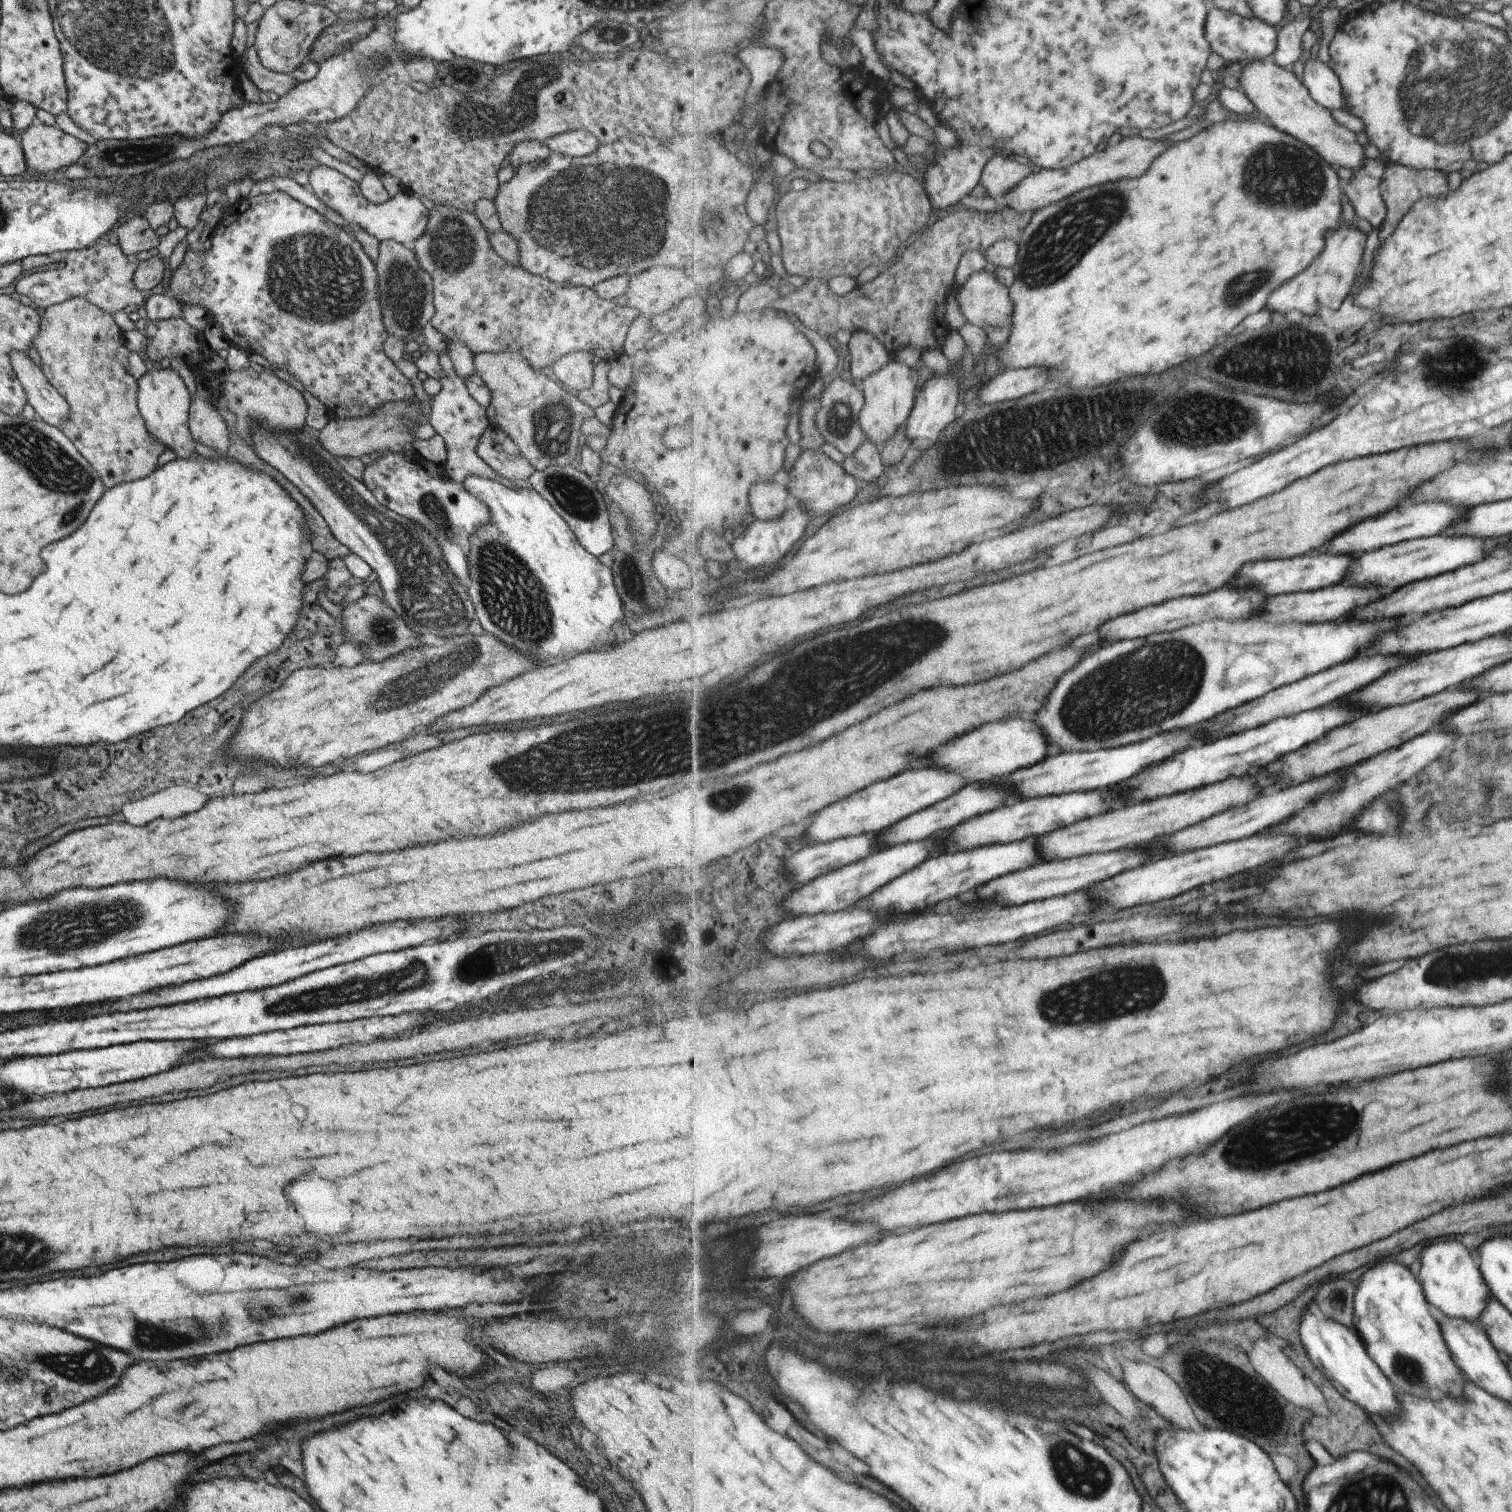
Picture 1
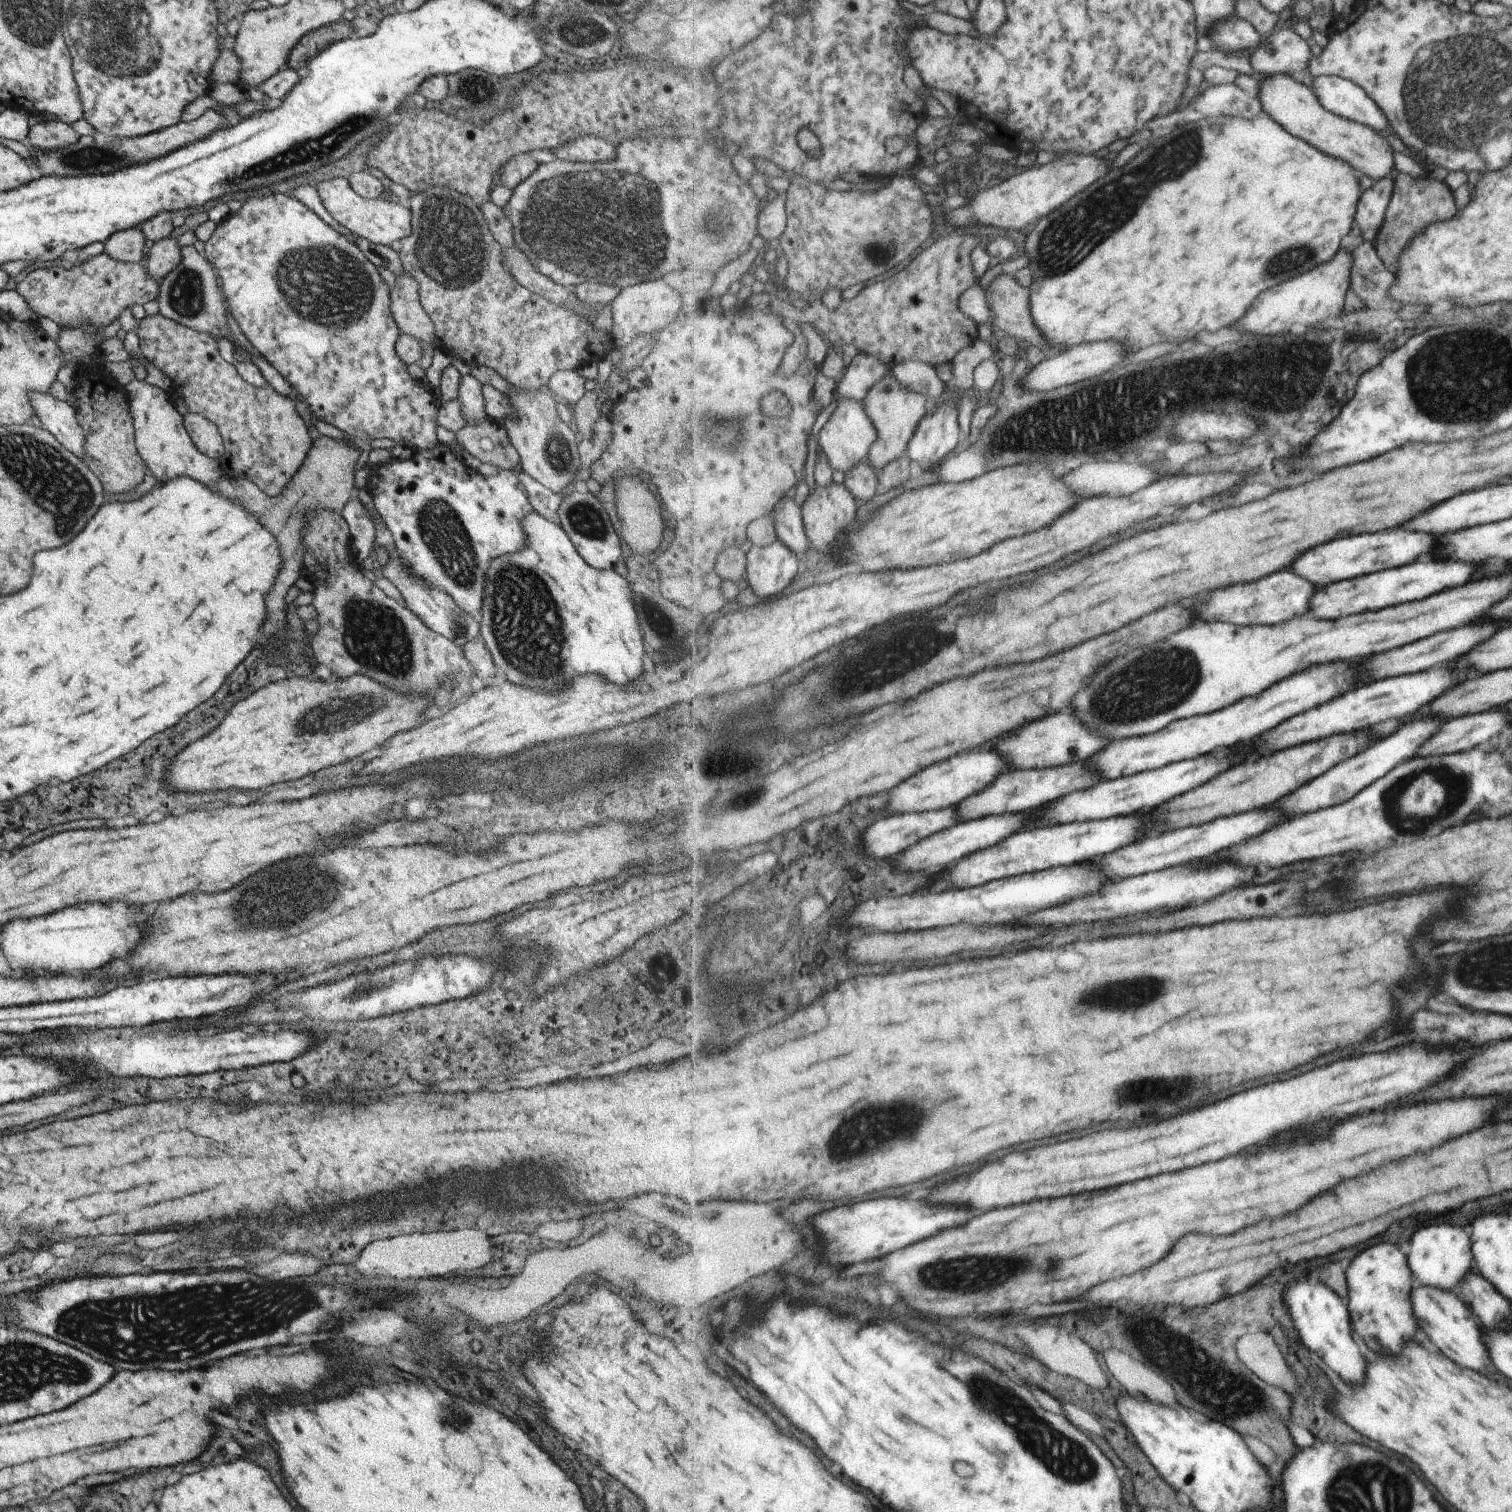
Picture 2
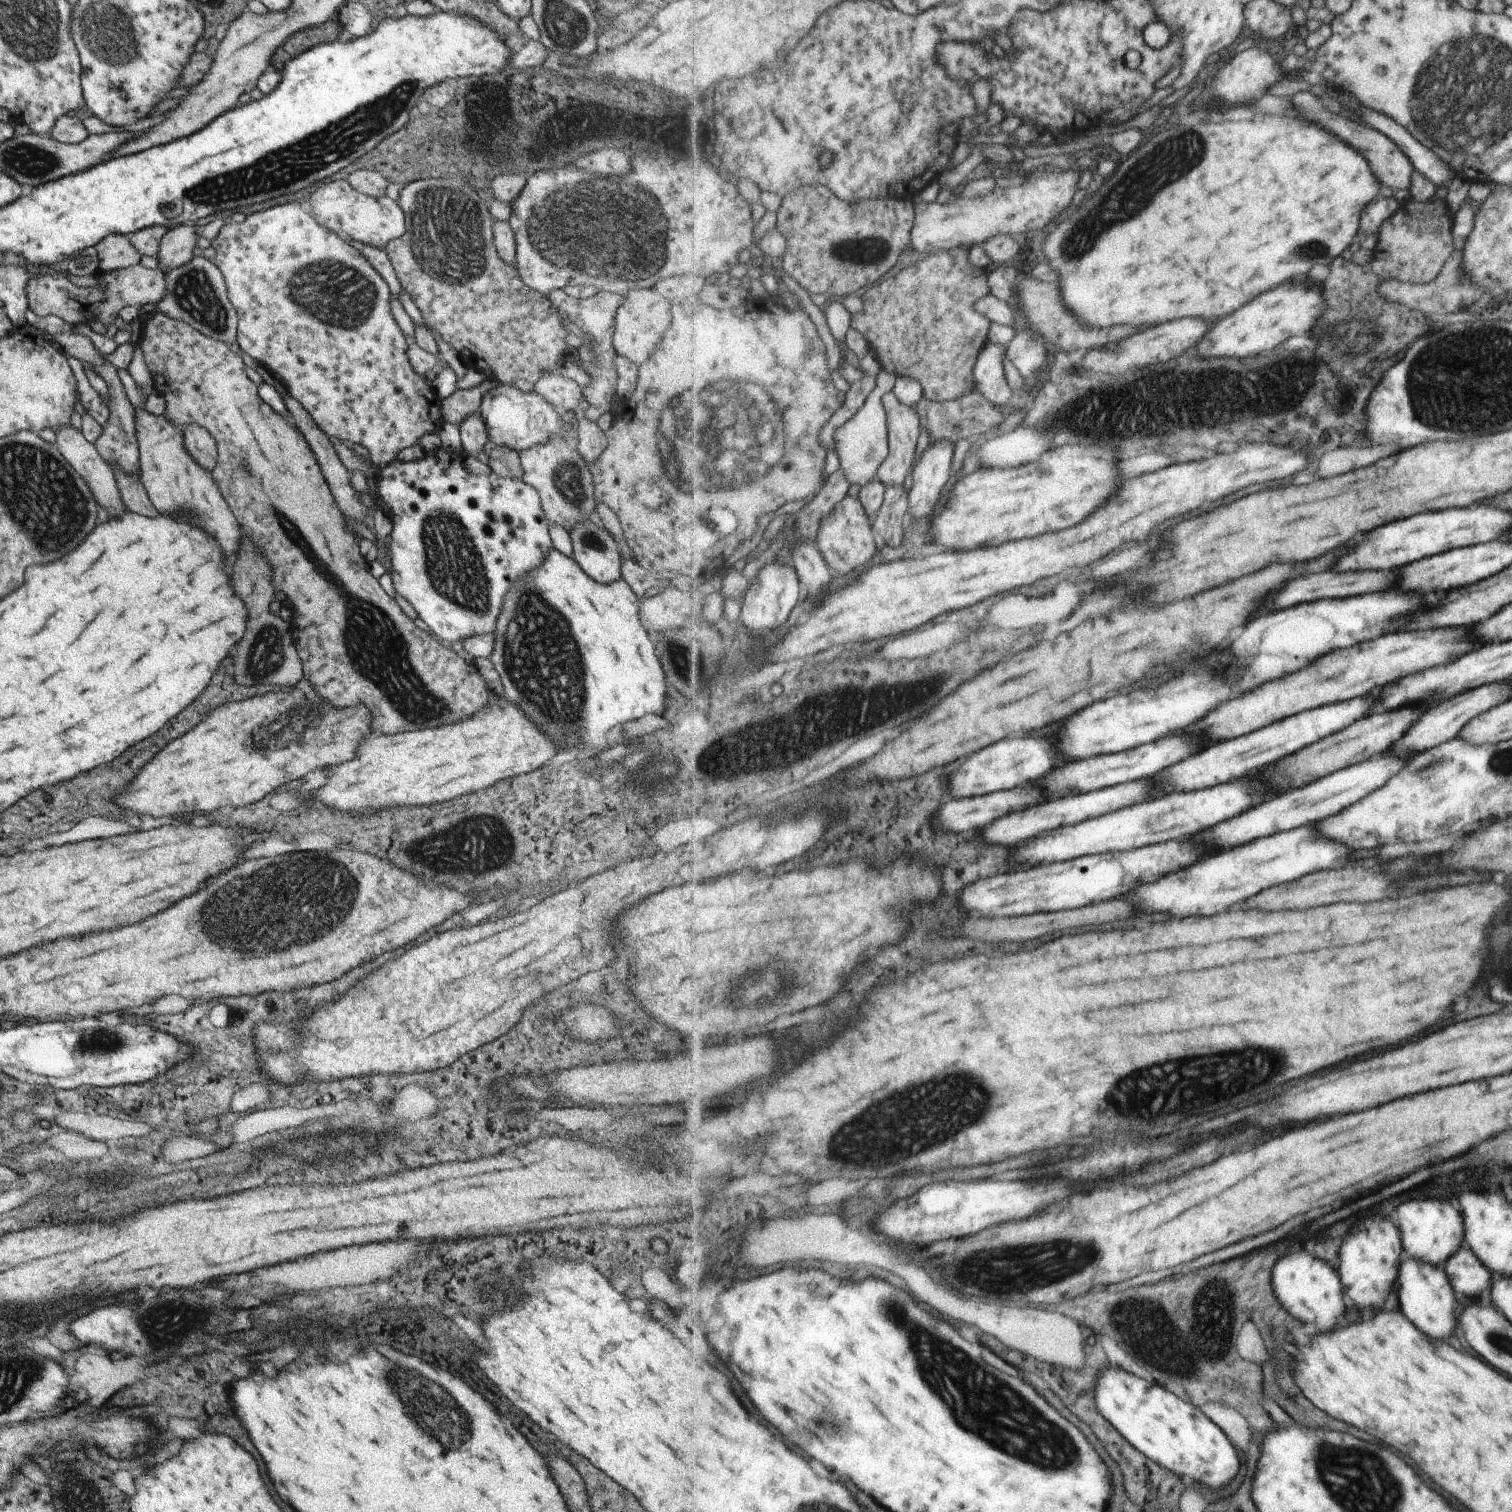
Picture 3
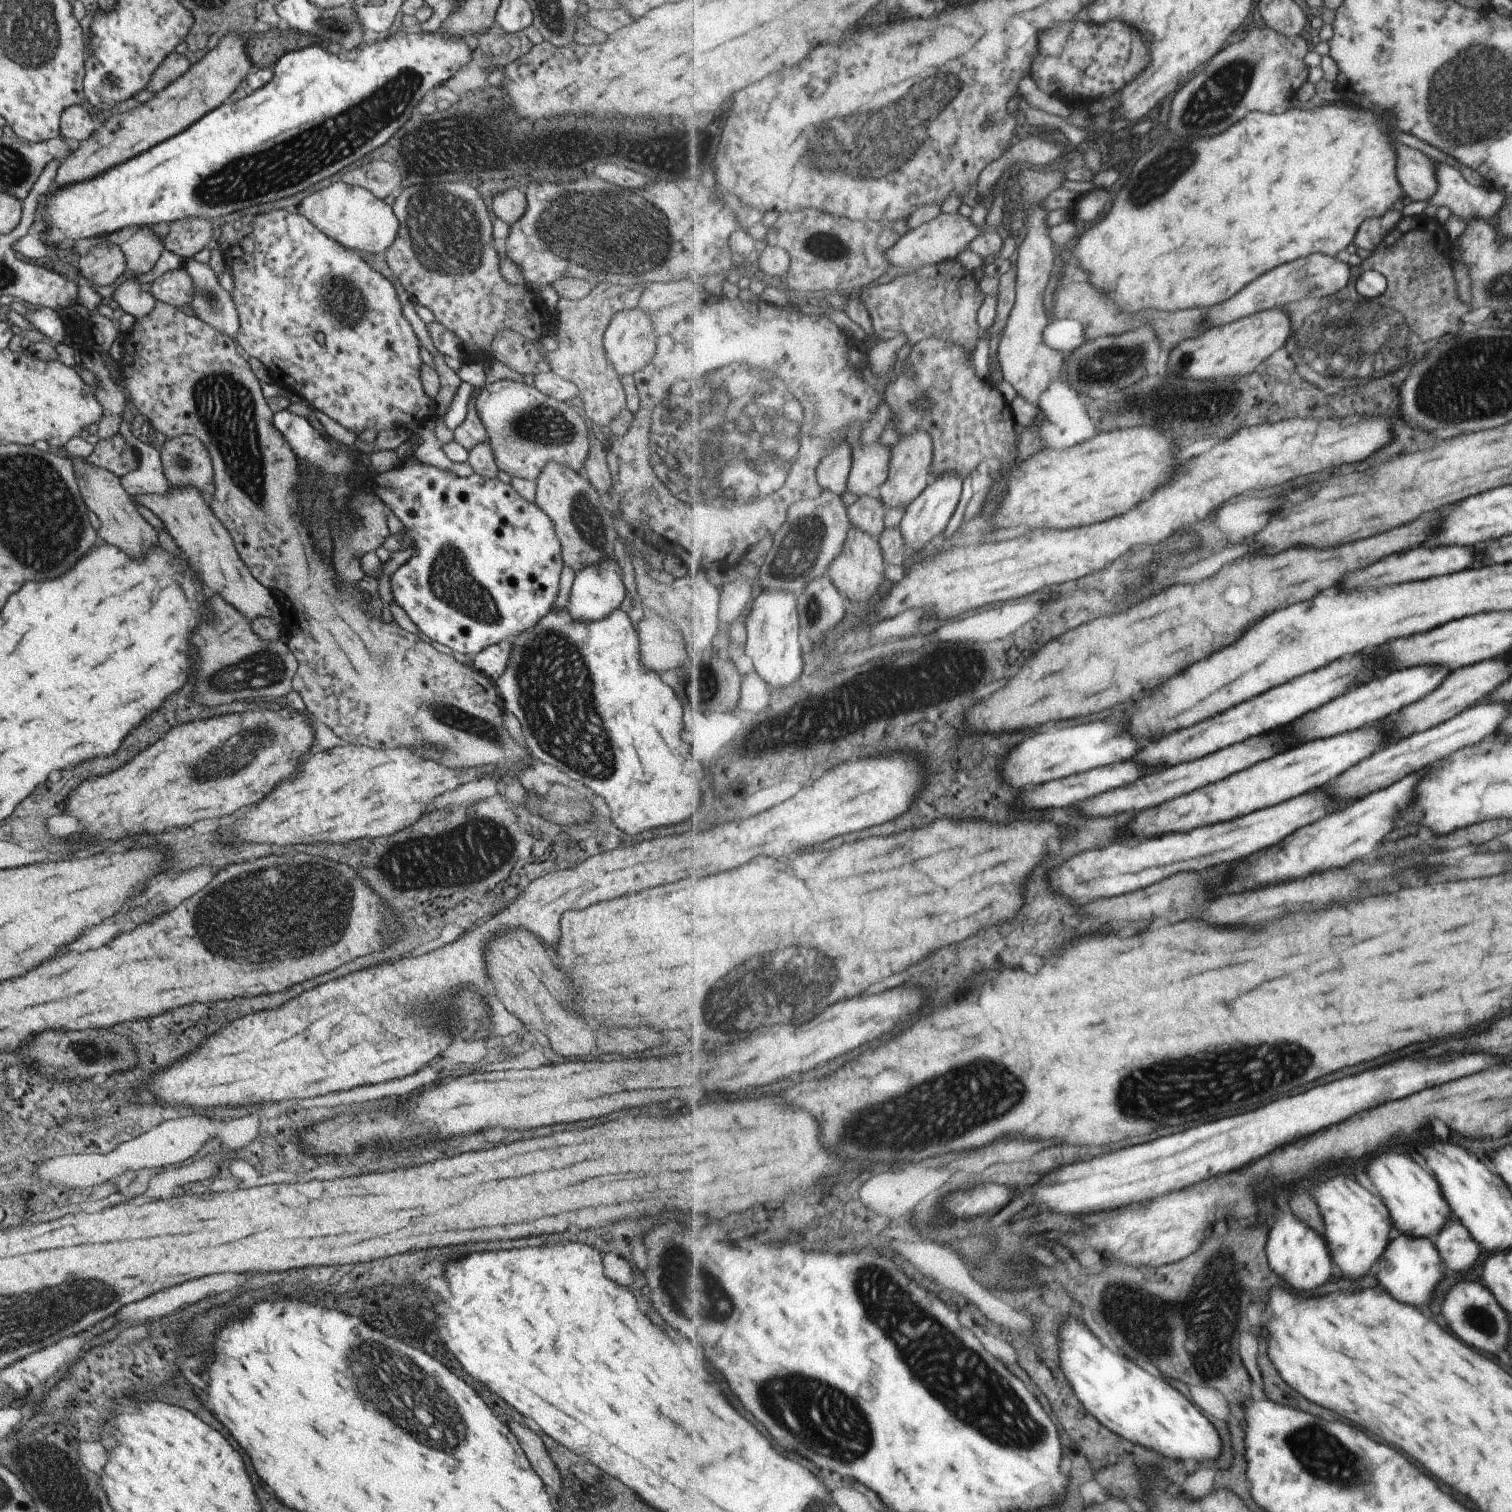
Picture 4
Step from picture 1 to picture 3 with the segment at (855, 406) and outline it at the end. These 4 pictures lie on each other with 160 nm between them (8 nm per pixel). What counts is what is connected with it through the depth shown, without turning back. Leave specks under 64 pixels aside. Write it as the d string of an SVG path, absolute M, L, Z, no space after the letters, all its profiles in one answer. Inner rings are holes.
M883 371L876 378L875 391L869 396L869 399L861 412L855 418L851 418L844 426L841 426L835 434L835 442L837 442L837 456L840 460L840 469L845 473L850 484L858 484L860 487L877 480L877 472L881 468L881 464L885 464L885 460L891 454L891 446L889 445L889 424L887 419L887 410L883 406L883 396L894 391L897 384L898 376Z

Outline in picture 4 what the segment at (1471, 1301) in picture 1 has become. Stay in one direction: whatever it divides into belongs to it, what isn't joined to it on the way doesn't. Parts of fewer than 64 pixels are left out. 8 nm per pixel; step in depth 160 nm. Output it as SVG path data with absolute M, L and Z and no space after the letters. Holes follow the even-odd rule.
M1385 1152L1369 1162L1367 1176L1385 1204L1389 1204L1389 1212L1393 1212L1393 1228L1397 1228L1397 1232L1429 1238L1445 1226L1445 1218L1449 1218L1447 1202L1441 1198L1441 1190L1435 1180L1431 1180L1425 1170L1413 1164L1413 1160L1405 1158L1399 1152Z

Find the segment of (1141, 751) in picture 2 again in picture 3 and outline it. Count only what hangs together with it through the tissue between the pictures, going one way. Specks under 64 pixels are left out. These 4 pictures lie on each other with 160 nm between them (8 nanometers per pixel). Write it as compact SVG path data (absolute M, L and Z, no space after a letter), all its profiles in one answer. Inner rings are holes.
M1439 628L1433 632L1407 632L1407 634L1387 634L1373 638L1369 642L1355 644L1353 648L1329 652L1329 656L1321 656L1321 660L1309 664L1307 668L1289 674L1281 680L1273 680L1269 684L1263 684L1263 688L1255 688L1245 696L1239 696L1235 700L1228 700L1220 707L1209 711L1196 723L1189 725L1185 730L1175 734L1184 734L1189 737L1201 738L1207 746L1231 740L1249 732L1255 732L1263 726L1269 726L1273 722L1279 722L1283 718L1295 716L1299 712L1307 712L1325 704L1337 704L1351 700L1355 696L1363 696L1369 690L1383 686L1387 682L1399 680L1407 674L1425 670L1429 666L1445 664L1451 656L1463 654L1471 648L1473 640L1465 636L1467 630L1459 628Z

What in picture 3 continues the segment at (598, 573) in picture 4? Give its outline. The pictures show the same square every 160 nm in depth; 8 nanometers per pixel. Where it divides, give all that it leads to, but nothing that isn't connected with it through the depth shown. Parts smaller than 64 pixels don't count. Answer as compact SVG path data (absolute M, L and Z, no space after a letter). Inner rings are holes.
M591 520L573 524L568 534L573 548L573 561L585 576L597 584L621 580L622 559L612 534Z

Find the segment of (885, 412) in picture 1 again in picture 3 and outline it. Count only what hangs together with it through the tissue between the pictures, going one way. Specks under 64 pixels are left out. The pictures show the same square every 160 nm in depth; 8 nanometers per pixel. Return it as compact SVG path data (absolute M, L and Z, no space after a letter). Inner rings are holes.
M894 391L883 396L889 424L891 454L881 464L878 479L885 485L901 485L908 474L913 474L913 462L917 458L917 442L921 434L922 421L917 409L903 404Z

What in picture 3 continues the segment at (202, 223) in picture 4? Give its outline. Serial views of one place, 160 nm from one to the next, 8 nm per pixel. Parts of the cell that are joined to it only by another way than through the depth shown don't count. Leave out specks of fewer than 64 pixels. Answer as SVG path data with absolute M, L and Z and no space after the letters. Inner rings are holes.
M191 224L176 225L161 238L156 256L161 271L171 271L193 258L192 250L198 238L193 227Z

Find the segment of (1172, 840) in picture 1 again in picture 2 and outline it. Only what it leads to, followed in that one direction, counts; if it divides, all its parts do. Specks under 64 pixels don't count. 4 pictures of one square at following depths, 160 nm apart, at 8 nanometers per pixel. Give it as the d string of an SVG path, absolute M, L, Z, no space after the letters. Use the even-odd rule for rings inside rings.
M1440 717L1422 718L1423 720L1415 719L1414 721L1405 720L1405 722L1401 722L1397 729L1385 740L1371 744L1369 748L1353 754L1353 758L1337 764L1335 768L1331 768L1323 776L1307 782L1305 786L1297 788L1295 792L1291 792L1287 796L1283 796L1281 800L1277 800L1273 804L1273 808L1283 812L1287 818L1295 818L1295 816L1301 816L1301 814L1307 814L1307 812L1315 812L1315 810L1337 806L1337 804L1343 804L1343 802L1351 800L1362 788L1371 785L1371 782L1381 778L1387 771L1391 771L1392 767L1411 759L1419 746L1438 729L1441 723L1447 720Z

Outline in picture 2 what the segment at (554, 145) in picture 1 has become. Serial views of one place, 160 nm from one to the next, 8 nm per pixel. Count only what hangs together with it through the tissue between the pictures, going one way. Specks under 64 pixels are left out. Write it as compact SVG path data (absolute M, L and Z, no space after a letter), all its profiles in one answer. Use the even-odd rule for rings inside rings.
M581 134L551 150L555 158L572 163L592 163L614 158L615 146L595 134Z

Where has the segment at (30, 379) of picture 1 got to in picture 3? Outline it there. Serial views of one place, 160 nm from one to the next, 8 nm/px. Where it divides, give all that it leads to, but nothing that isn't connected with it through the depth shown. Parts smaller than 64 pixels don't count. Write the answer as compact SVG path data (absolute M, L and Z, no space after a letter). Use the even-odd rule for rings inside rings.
M61 426L61 428L57 428L54 446L59 450L61 457L75 470L77 476L84 480L87 488L89 488L89 492L91 492L91 496L93 496L93 500L97 502L97 506L106 510L109 517L119 518L121 514L127 512L127 508L121 504L112 468L101 460L93 444L89 444L79 430L75 430L73 426Z

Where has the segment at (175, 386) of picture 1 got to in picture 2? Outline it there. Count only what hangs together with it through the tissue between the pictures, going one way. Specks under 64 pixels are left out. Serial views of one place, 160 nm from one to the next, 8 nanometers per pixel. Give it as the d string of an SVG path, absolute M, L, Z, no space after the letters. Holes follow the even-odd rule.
M134 378L123 386L123 392L132 418L134 445L148 470L155 476L157 484L176 476L190 476L213 491L214 482L221 476L220 464L195 448L184 429L182 416L169 403L168 390Z

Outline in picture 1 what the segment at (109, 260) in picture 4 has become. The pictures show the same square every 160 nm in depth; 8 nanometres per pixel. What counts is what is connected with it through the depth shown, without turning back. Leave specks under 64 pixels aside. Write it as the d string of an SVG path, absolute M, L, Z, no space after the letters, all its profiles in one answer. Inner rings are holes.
M134 218L130 223L120 224L117 228L117 246L121 254L134 255L151 249L157 242L155 232L145 219Z

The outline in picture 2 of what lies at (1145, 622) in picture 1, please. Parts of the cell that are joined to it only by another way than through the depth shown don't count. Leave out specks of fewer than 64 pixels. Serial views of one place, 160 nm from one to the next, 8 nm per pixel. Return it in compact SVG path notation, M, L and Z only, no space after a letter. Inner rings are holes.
M1277 572L1267 578L1249 584L1237 584L1225 590L1211 592L1207 598L1195 604L1195 616L1201 620L1221 620L1233 624L1279 624L1295 616L1309 612L1309 598L1315 594L1315 586L1299 578L1293 572Z

